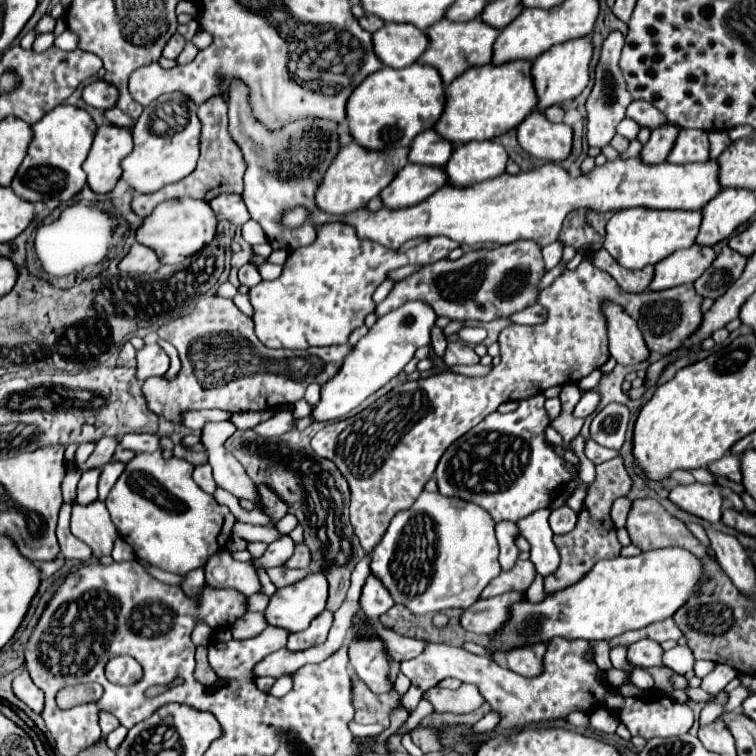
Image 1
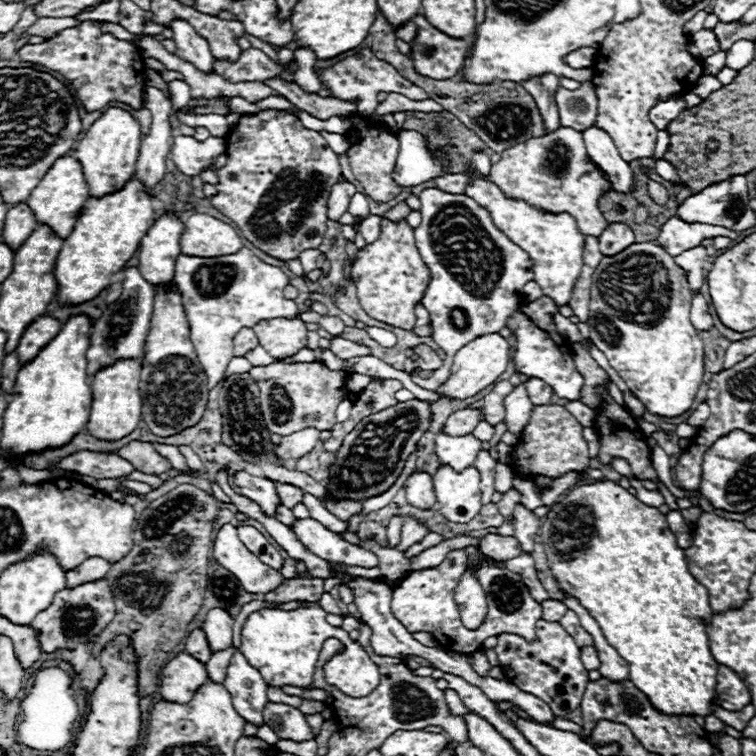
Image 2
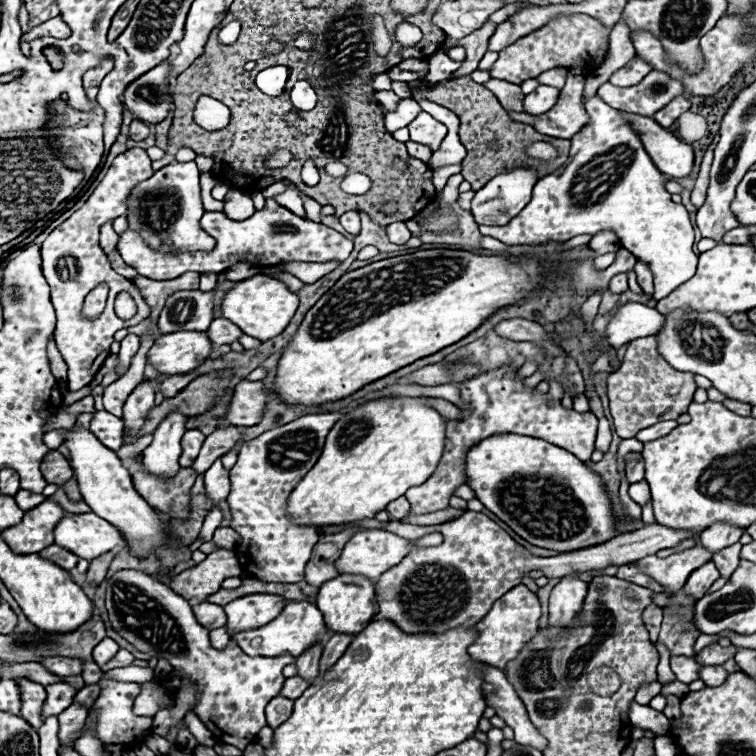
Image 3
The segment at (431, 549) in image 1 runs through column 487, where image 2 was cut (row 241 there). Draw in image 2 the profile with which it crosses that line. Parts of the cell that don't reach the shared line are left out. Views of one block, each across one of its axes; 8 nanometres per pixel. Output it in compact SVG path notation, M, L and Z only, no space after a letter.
M474 170L466 174L470 176L472 182L466 186L464 194L474 198L480 206L484 206L490 212L496 228L504 232L514 244L518 244L524 252L528 252L532 260L532 270L536 274L534 282L542 288L544 296L548 296L558 308L568 306L576 280L584 266L584 244L586 244L586 236L578 230L574 216L570 216L568 212L552 214L536 210L524 200L508 198L494 182L488 180L488 176L480 176Z

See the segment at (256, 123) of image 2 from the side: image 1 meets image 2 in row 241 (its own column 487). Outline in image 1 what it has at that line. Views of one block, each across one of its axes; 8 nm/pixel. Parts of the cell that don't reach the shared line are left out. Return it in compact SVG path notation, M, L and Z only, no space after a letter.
M520 240L496 248L470 250L458 260L440 260L426 264L420 272L400 280L394 290L376 306L374 314L380 318L408 300L422 300L430 304L436 316L462 322L490 322L510 318L512 314L538 302L538 284L546 274L542 260L542 246L534 240Z

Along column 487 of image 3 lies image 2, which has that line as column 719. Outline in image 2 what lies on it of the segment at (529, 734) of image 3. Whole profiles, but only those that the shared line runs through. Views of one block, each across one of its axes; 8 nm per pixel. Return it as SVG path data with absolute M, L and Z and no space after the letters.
M720 666L718 684L716 684L716 698L718 698L720 706L726 710L742 710L744 706L750 704L748 686L728 666Z

